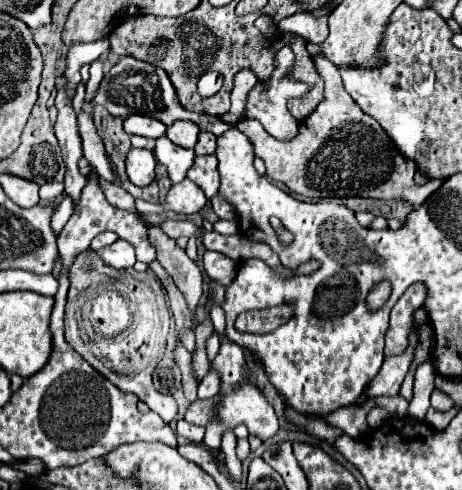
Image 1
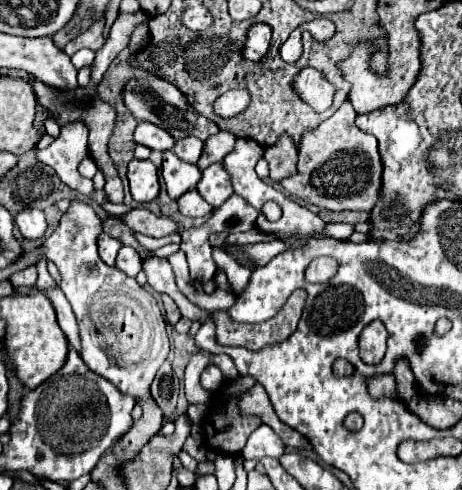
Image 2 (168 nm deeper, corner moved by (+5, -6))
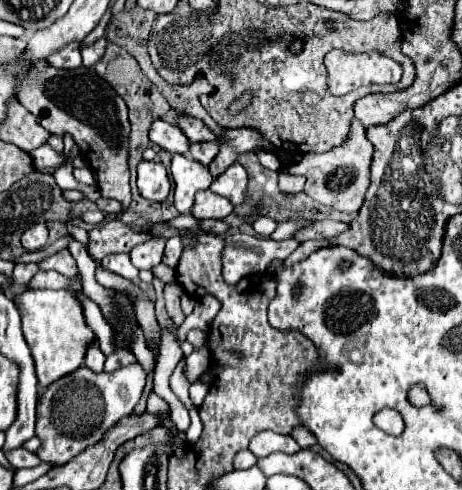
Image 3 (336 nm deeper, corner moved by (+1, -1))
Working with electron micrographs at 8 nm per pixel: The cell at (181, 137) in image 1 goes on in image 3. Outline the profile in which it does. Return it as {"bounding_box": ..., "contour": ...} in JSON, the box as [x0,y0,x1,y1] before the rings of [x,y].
{"bounding_box":[188,141,218,165],"contour":[[[200,141],[200,143],[190,143],[190,149],[188,149],[190,157],[200,161],[202,165],[208,165],[214,155],[218,153],[218,143],[216,141]]]}

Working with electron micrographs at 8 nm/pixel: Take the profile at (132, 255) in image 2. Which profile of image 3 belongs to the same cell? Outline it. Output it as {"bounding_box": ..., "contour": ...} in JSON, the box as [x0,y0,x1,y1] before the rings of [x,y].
{"bounding_box":[130,237,164,269],"contour":[[[158,237],[158,239],[152,239],[148,243],[142,243],[142,245],[136,245],[132,251],[130,251],[130,259],[132,259],[132,265],[138,267],[138,269],[152,269],[160,263],[162,259],[162,251],[164,251],[164,239]]]}

